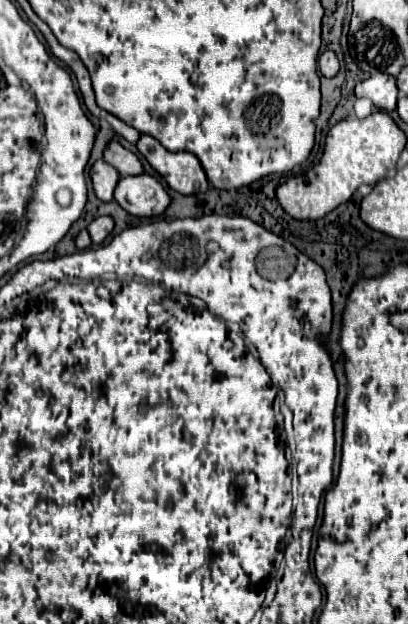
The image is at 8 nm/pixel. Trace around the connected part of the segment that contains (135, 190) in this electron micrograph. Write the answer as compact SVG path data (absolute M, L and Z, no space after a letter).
M127 175L115 187L115 201L131 215L151 217L161 215L171 197L151 175Z

